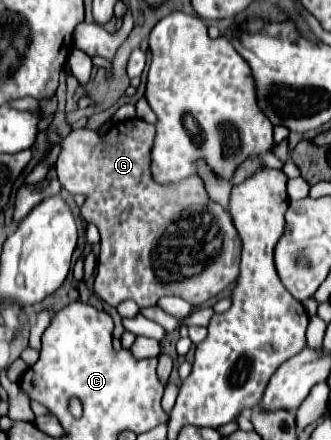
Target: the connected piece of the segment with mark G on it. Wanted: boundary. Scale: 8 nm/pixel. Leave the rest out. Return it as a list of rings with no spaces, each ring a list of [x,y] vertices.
[[[133,118],[133,120],[125,120],[125,122],[117,122],[109,128],[107,134],[99,136],[97,132],[93,130],[71,130],[69,136],[61,138],[61,144],[63,144],[63,150],[59,154],[59,160],[57,160],[57,176],[59,176],[59,182],[63,184],[63,188],[71,194],[85,194],[87,200],[85,204],[81,206],[81,216],[87,220],[87,222],[95,222],[99,232],[101,232],[101,254],[99,254],[99,264],[97,264],[97,276],[95,276],[95,294],[107,302],[109,306],[117,308],[121,302],[125,300],[133,300],[137,302],[141,308],[147,308],[147,306],[155,306],[159,302],[159,298],[163,296],[181,296],[185,300],[189,300],[193,306],[199,306],[203,302],[207,302],[209,298],[217,296],[219,292],[223,292],[229,284],[233,284],[239,276],[239,264],[241,264],[241,238],[233,226],[233,220],[229,218],[229,214],[219,206],[215,204],[213,200],[209,200],[201,180],[197,178],[191,178],[179,186],[171,186],[171,188],[165,188],[165,186],[159,186],[157,182],[153,182],[151,174],[149,174],[149,154],[151,154],[151,148],[153,148],[153,138],[155,138],[155,126],[149,124],[149,122],[143,122],[139,118]]]

